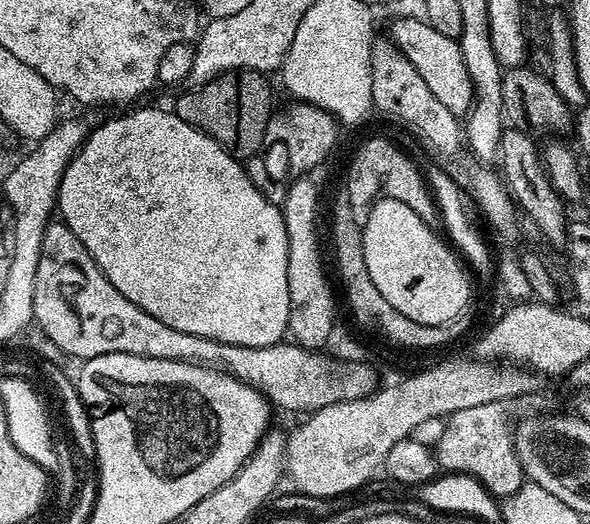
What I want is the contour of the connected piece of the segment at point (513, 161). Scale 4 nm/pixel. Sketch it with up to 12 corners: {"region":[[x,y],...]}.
{"region":[[505,127],[498,168],[540,236],[568,242],[565,201],[529,133]]}

